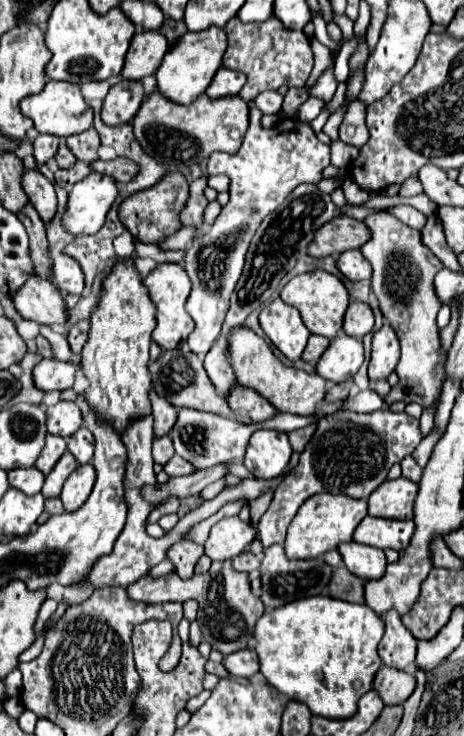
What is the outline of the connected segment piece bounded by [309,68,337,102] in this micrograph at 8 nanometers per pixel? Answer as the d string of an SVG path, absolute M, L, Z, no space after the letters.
M333 68L331 70L327 70L321 78L319 78L319 82L311 88L311 96L317 96L317 98L321 98L321 100L325 100L325 102L329 102L331 98L333 98L333 94L335 94L335 88L337 88L337 84L335 84L335 78L333 78Z

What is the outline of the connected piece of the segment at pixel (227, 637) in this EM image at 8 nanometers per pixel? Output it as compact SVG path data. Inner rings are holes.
M213 562L209 572L201 576L195 574L189 580L183 580L177 574L167 574L157 578L143 576L135 584L127 586L127 592L129 596L133 596L133 600L143 600L151 604L175 602L177 598L195 598L199 602L197 622L201 626L203 638L223 656L251 646L255 622L263 614L263 602L257 596L253 596L249 586L249 576L245 572L233 570L231 562Z

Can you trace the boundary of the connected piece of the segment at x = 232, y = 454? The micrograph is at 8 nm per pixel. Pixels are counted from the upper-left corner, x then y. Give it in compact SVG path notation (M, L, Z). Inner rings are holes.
M179 408L179 418L177 418L177 424L173 426L173 432L169 432L169 438L173 440L175 450L177 450L177 454L179 454L183 460L191 462L195 470L205 470L205 468L211 468L211 466L215 466L215 464L221 464L221 462L241 460L241 458L245 456L245 446L247 446L247 442L249 442L249 436L251 436L255 430L262 428L275 429L269 428L269 426L275 426L275 422L277 422L277 420L271 418L263 423L241 424L241 422L237 422L237 420L233 420L233 418L223 420L221 416L213 416L213 414L209 414L209 412L189 412L189 408Z

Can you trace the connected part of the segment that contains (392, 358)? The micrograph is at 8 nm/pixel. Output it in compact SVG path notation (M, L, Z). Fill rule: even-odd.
M383 322L383 326L373 334L369 378L385 380L395 370L397 362L399 362L399 340L389 322Z

